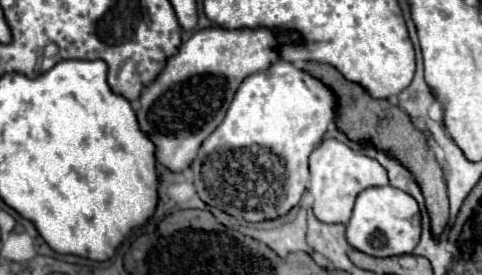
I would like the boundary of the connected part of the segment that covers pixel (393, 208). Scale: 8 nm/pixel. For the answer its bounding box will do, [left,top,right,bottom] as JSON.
[347,186,421,258]

